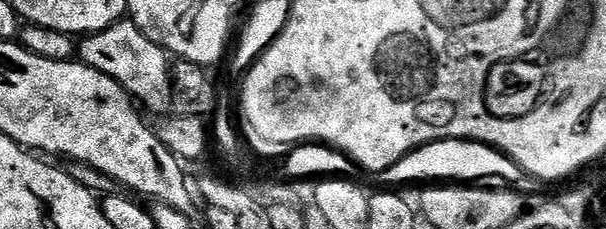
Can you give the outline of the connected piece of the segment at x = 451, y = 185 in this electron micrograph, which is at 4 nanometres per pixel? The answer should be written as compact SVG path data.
M467 136L466 139L460 139L460 143L442 143L438 145L438 141L418 141L416 144L410 145L400 153L396 160L389 162L389 166L384 167L380 173L375 174L374 181L377 181L379 188L384 191L405 191L411 185L427 186L434 183L438 189L511 189L519 191L524 195L532 195L537 192L528 175L528 179L524 177L524 169L516 169L514 167L514 155L510 151L504 149L492 149L488 147L488 142L482 141L480 137Z

